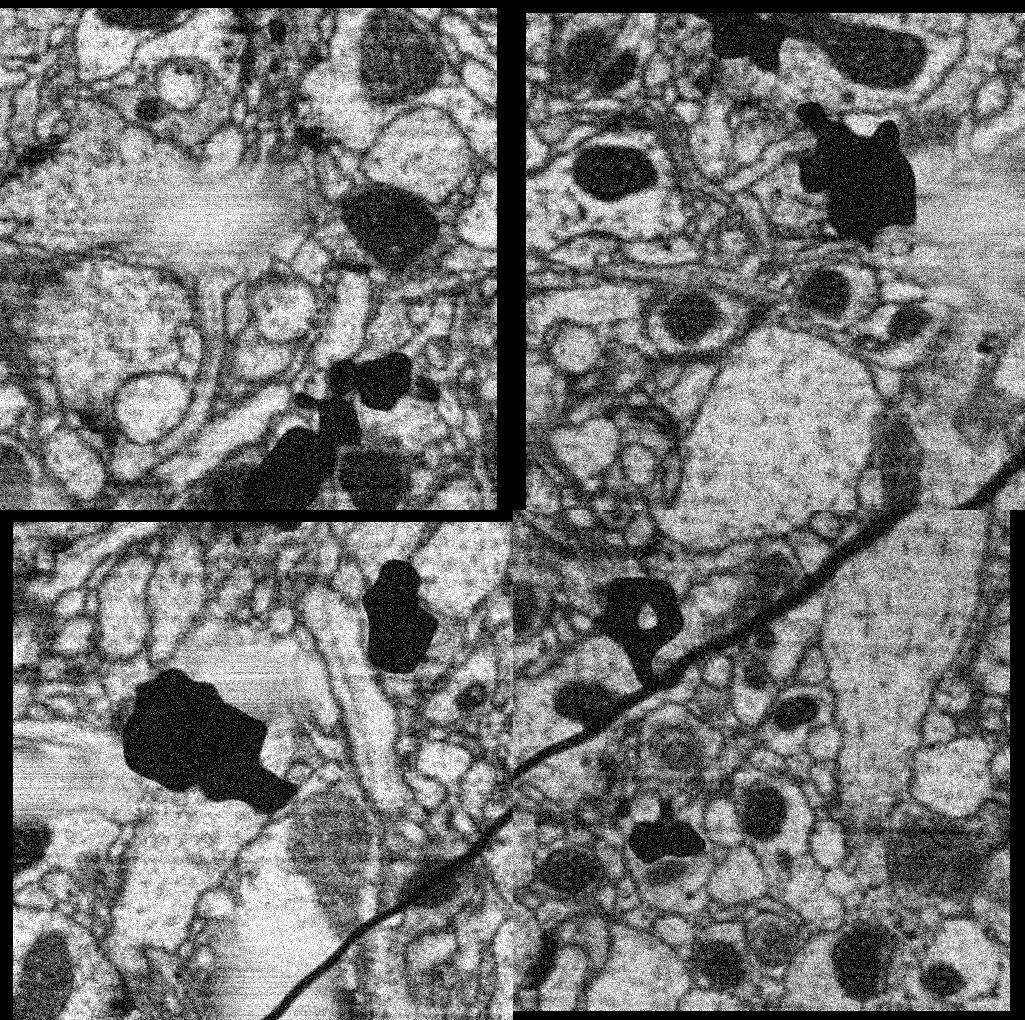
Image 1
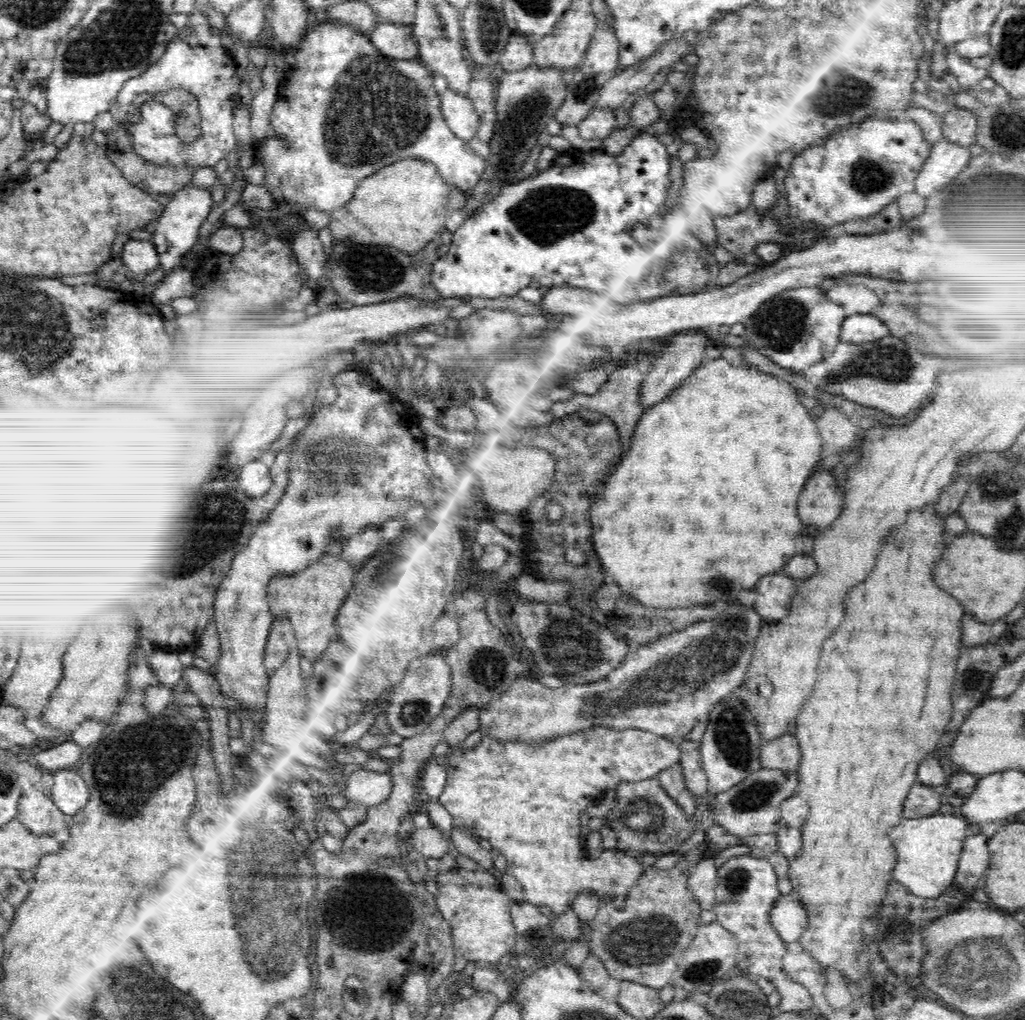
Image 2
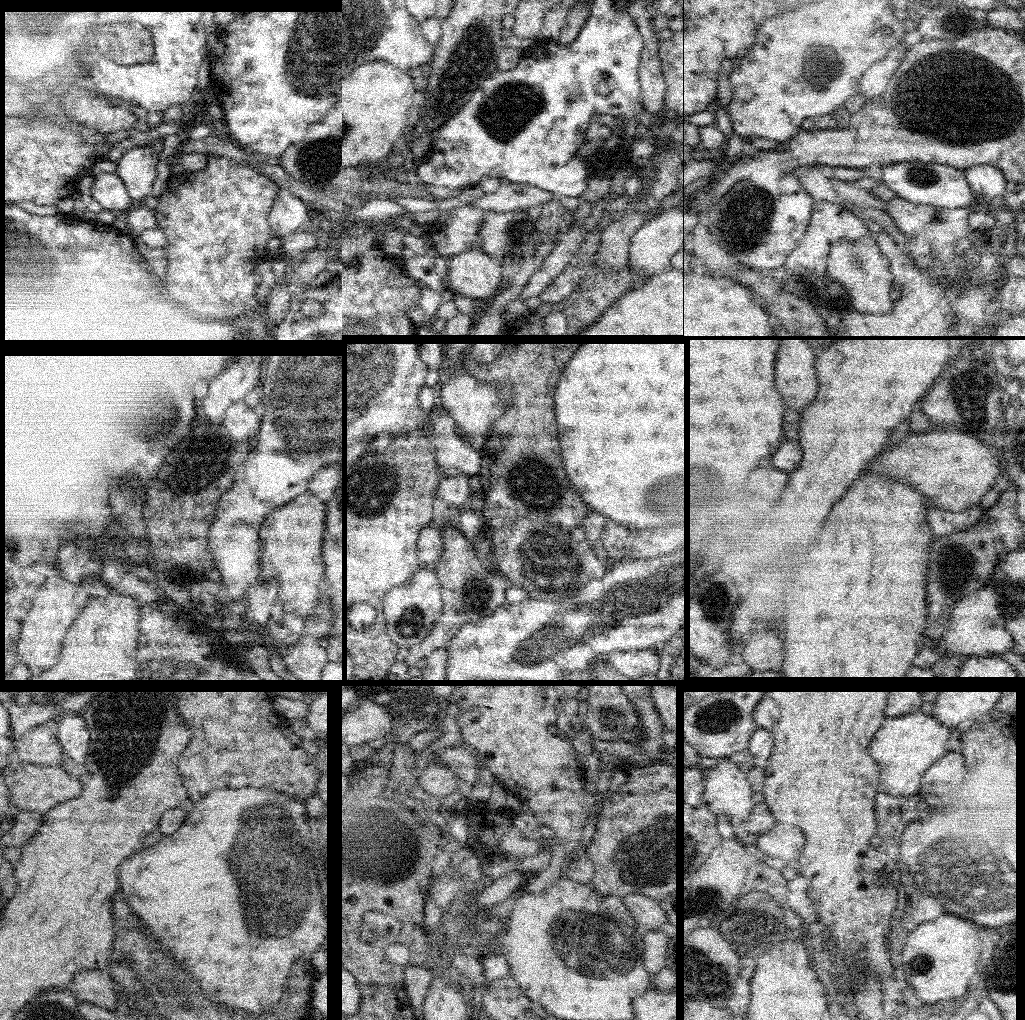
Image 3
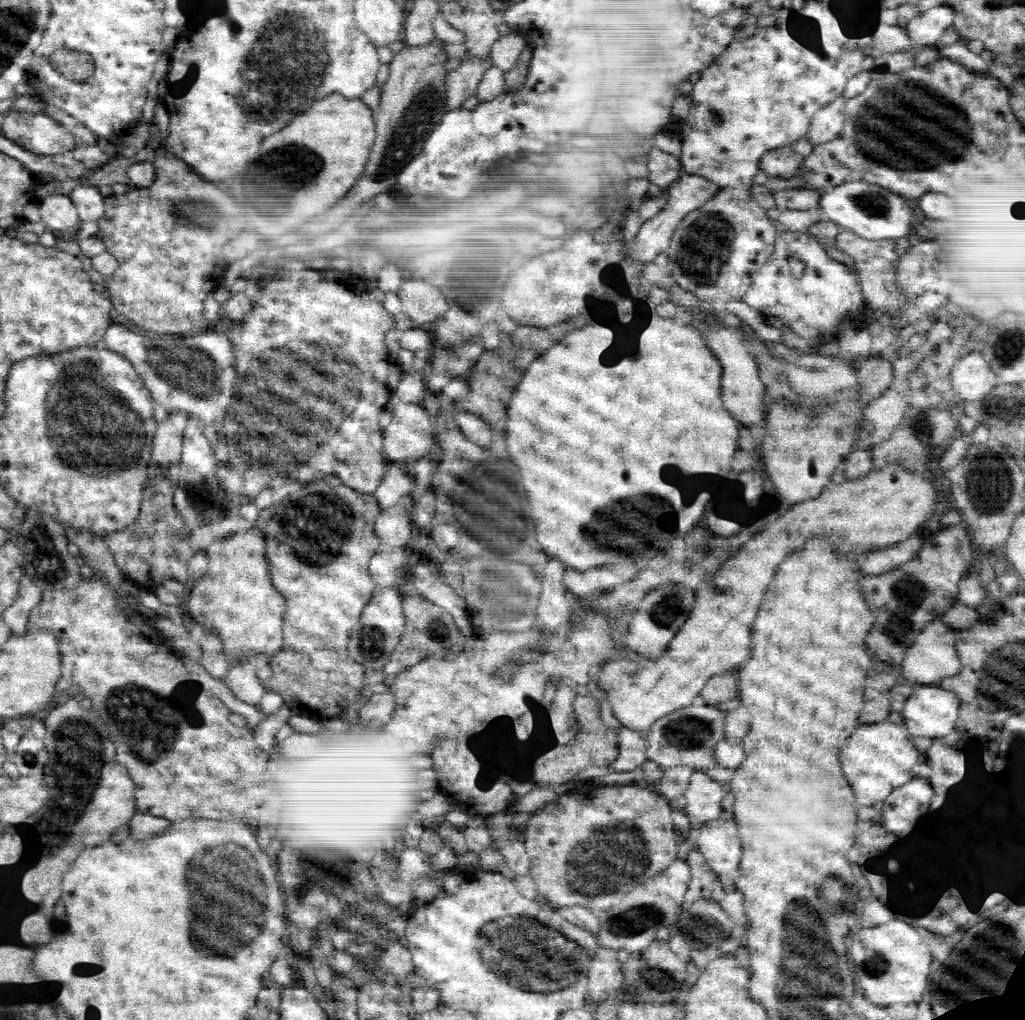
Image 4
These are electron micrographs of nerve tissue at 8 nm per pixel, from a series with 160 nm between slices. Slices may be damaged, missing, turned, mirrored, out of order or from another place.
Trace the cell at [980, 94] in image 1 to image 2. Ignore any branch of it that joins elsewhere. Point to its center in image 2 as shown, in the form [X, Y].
[960, 128]

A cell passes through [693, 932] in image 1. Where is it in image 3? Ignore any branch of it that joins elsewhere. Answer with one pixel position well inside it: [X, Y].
[648, 913]

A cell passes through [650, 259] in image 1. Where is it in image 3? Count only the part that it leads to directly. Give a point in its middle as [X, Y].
[512, 197]

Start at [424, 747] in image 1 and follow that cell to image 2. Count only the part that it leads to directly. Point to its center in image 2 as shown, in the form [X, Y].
[366, 789]

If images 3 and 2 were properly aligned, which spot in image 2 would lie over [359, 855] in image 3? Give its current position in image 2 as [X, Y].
[347, 926]

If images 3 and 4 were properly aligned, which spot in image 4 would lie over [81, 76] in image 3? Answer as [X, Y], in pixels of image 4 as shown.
[35, 92]

